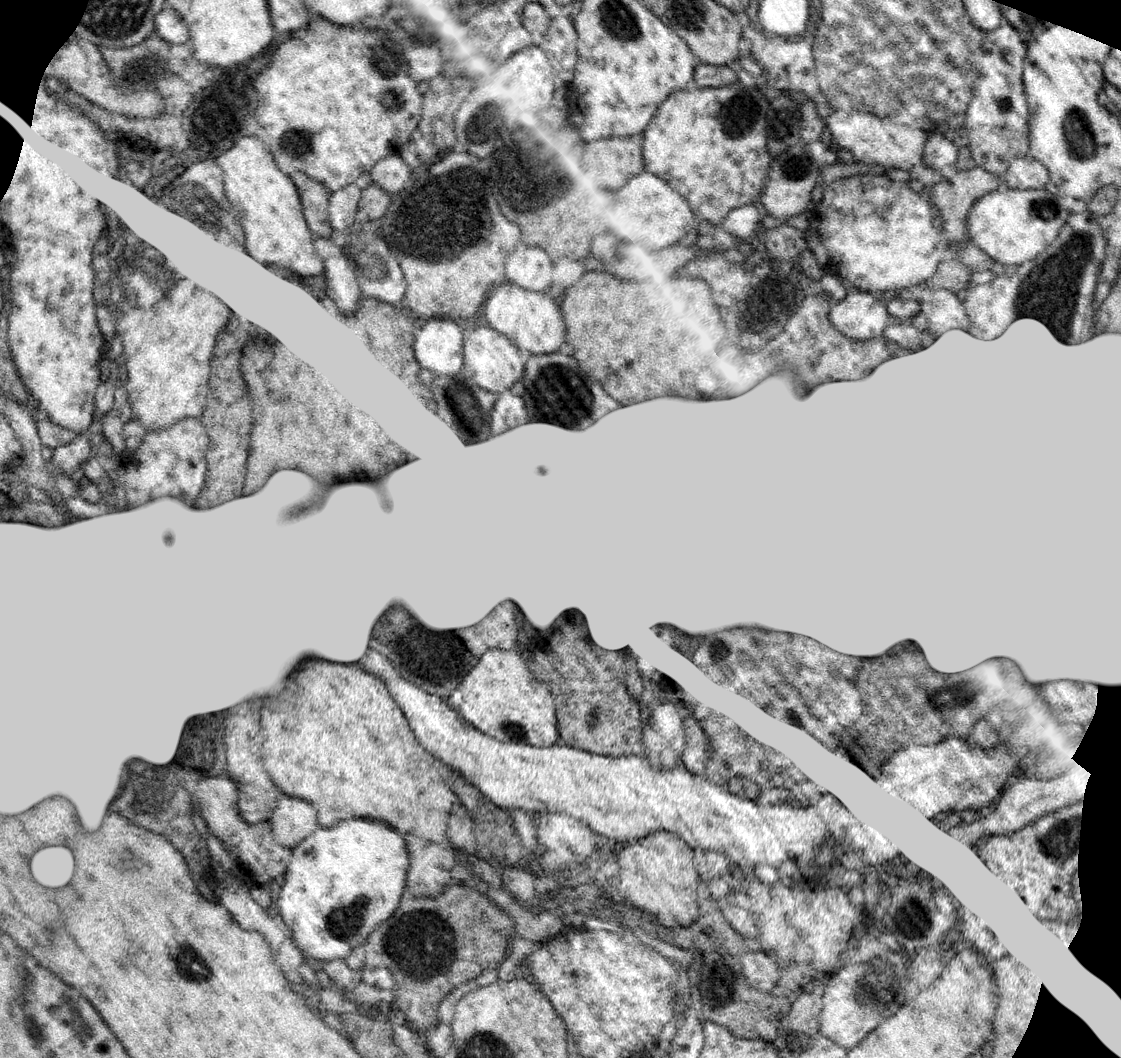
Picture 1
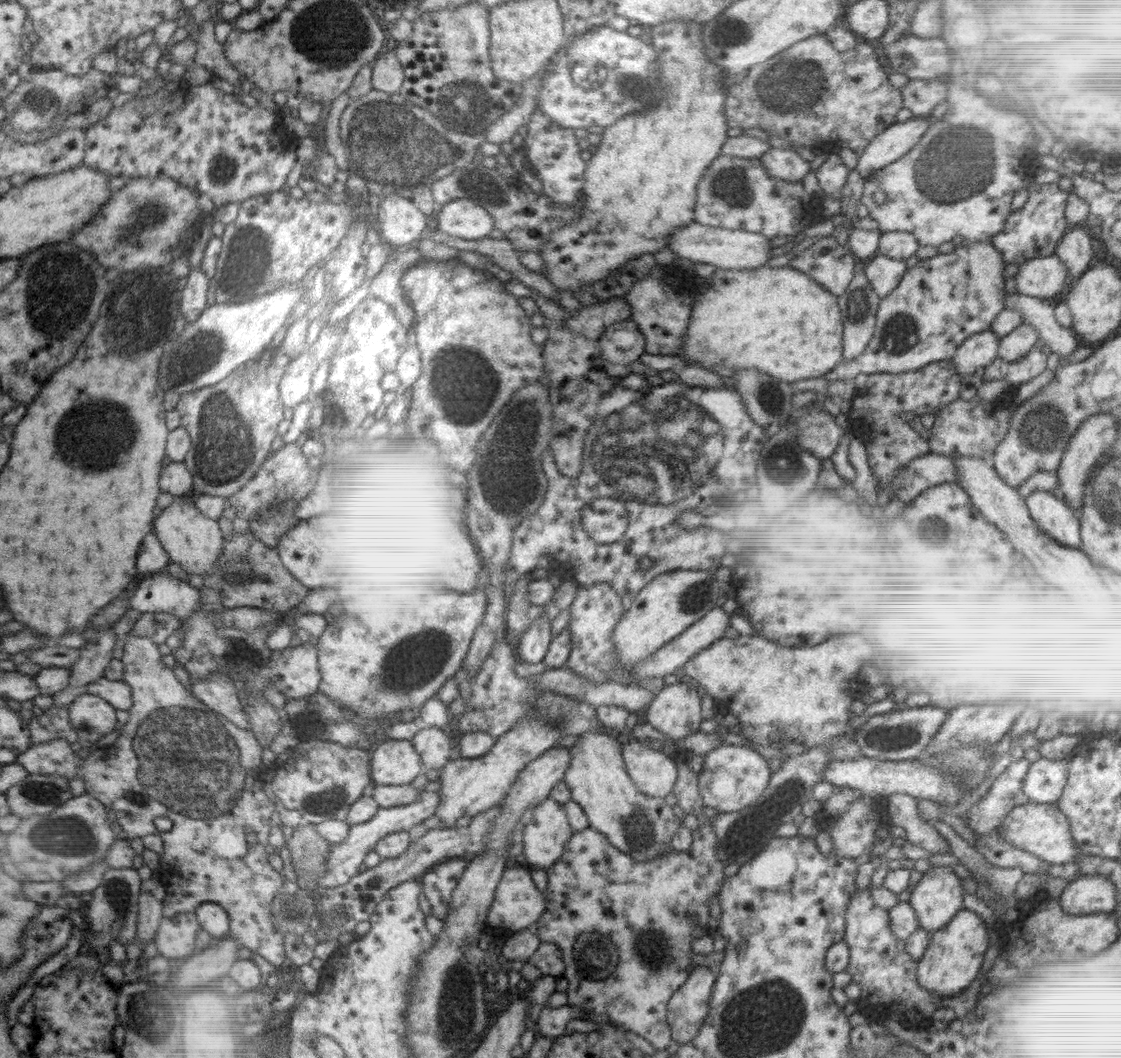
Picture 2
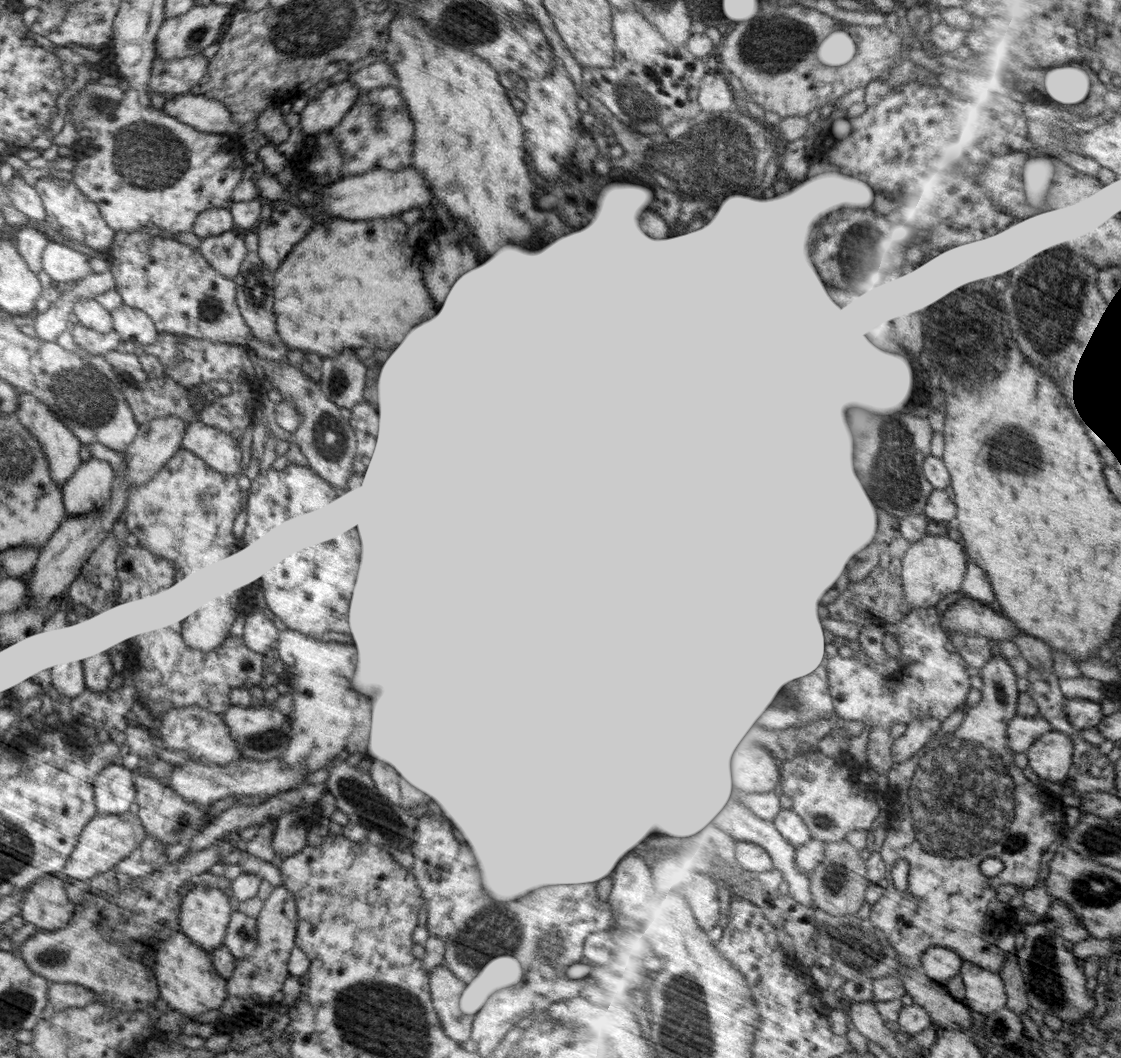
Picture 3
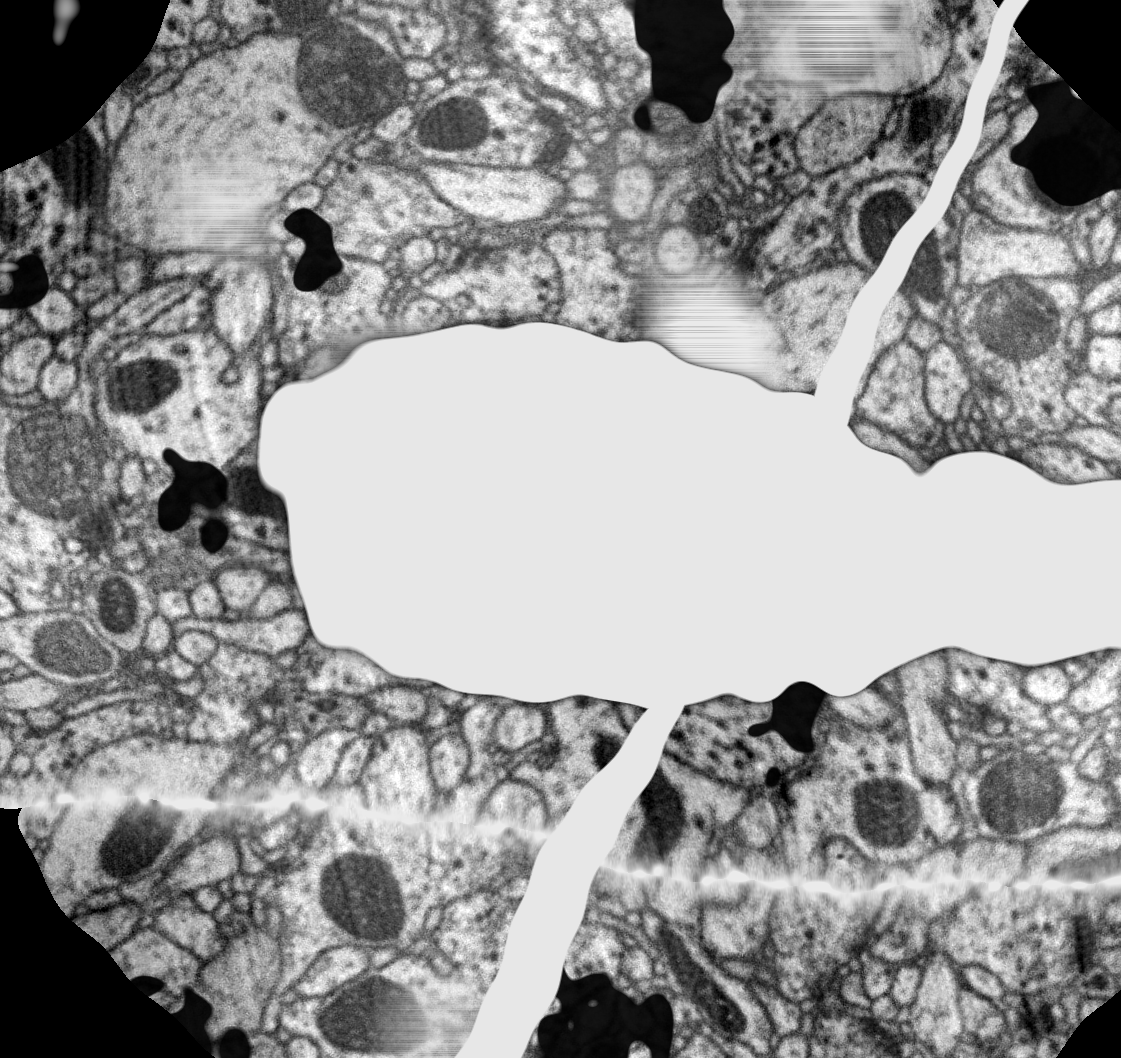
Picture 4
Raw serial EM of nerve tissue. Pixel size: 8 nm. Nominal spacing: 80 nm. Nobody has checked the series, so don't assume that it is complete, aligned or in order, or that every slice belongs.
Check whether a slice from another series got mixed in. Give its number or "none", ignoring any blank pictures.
1

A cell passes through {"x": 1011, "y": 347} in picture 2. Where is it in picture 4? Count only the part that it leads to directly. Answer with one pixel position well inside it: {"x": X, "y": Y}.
{"x": 1100, "y": 691}

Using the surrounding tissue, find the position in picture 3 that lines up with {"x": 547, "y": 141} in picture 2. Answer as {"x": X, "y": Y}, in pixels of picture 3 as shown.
{"x": 555, "y": 109}

